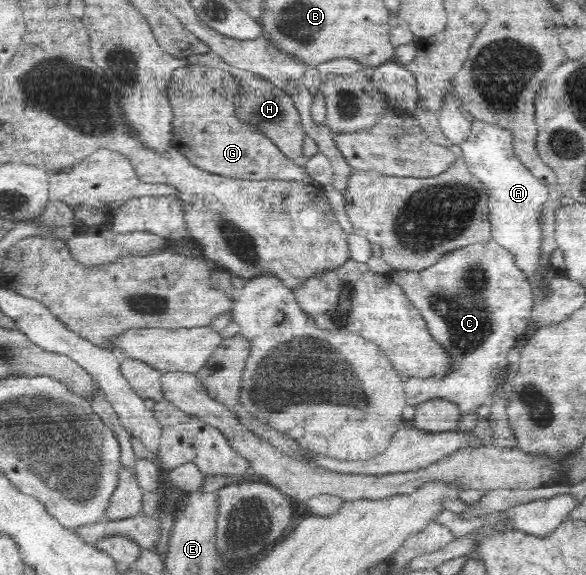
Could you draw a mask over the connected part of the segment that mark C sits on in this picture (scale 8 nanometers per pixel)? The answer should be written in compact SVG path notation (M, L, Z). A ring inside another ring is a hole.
M490 242L488 246L470 244L466 248L458 248L454 252L444 254L434 266L429 266L420 272L391 270L389 275L392 281L402 287L406 297L420 311L432 337L453 357L453 368L444 379L404 379L403 390L407 404L418 406L426 400L443 398L457 404L462 416L476 413L484 404L490 406L492 393L495 392L497 378L502 370L500 366L504 366L508 350L516 347L518 336L525 334L532 313L532 287L526 280L526 274L520 268L516 268L514 256L496 242Z

